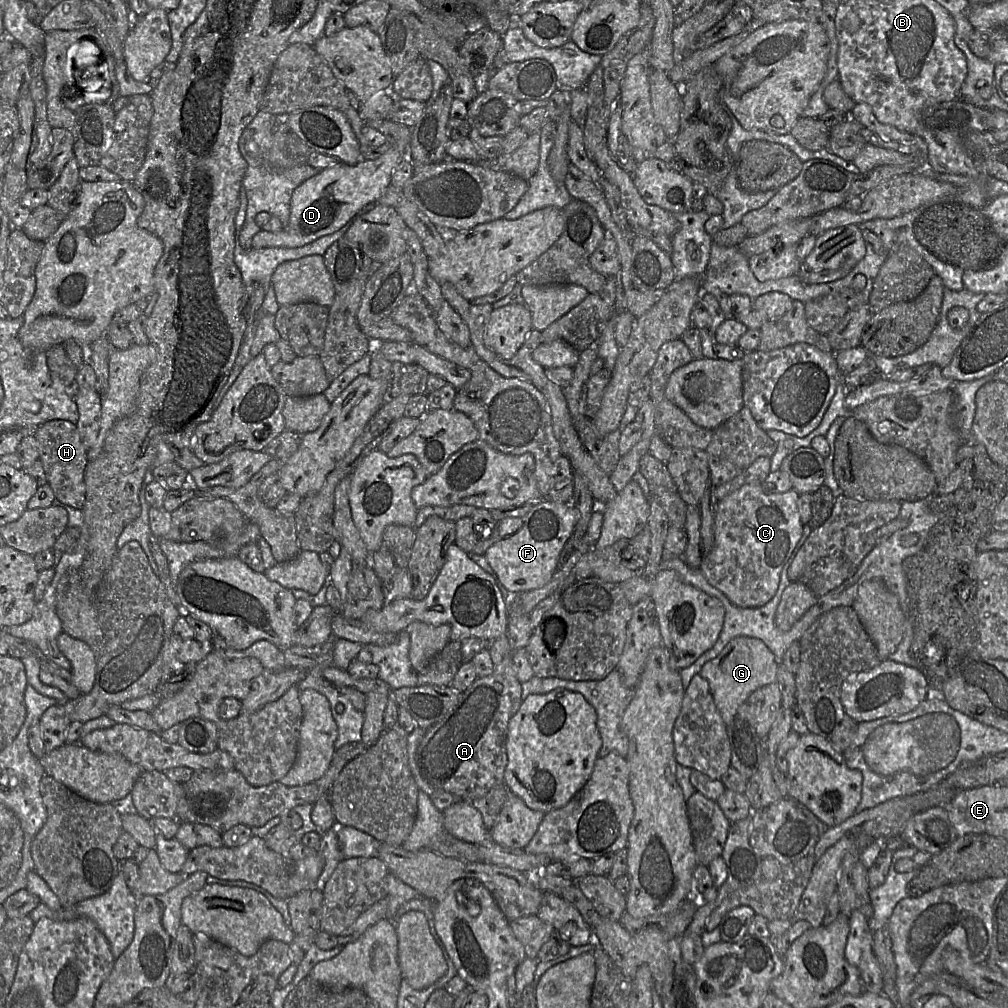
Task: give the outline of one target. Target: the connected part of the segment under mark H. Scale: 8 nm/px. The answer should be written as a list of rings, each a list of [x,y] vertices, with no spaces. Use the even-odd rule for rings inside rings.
[[[75,381],[70,391],[74,393],[78,406],[78,422],[51,420],[35,428],[32,433],[39,443],[39,459],[56,499],[72,508],[82,509],[86,497],[84,473],[88,463],[87,450],[93,447],[99,434],[102,408],[100,394],[95,389],[77,388]]]

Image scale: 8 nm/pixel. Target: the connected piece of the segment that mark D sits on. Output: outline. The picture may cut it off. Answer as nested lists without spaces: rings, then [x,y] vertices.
[[[391,146],[386,153],[375,160],[361,159],[354,165],[337,162],[320,170],[293,191],[288,225],[274,233],[261,229],[253,237],[252,248],[298,248],[333,234],[364,206],[377,203],[391,184],[392,173],[403,158],[408,157]]]

